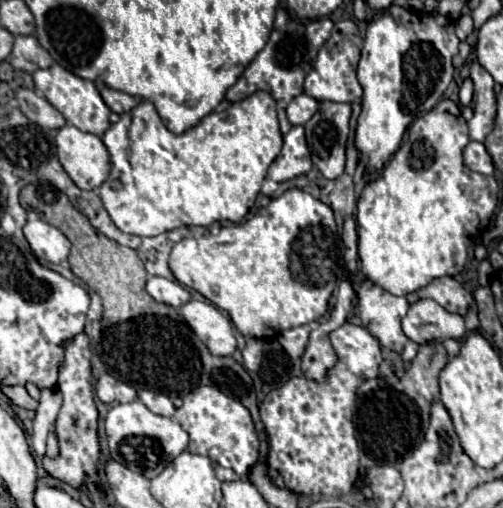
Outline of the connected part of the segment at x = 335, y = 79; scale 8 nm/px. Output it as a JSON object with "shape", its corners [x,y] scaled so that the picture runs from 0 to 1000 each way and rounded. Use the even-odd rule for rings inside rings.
{"shape":[[[672,41],[660,57],[656,77],[636,96],[620,140],[608,148],[604,183],[632,199],[672,199],[672,203],[696,203],[696,199],[720,191],[720,171],[708,156],[708,128],[712,128],[716,96],[720,96],[720,73],[712,65],[708,45],[704,41]]]}

